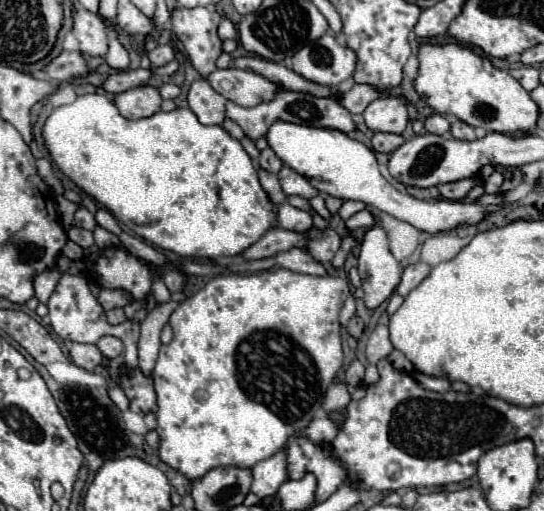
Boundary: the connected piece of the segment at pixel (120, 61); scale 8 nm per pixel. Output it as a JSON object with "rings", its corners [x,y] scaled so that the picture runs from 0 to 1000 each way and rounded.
{"rings":[[[197,47],[197,51],[200,51],[200,102],[197,102],[197,114],[193,114],[193,117],[197,117],[197,125],[200,125],[204,133],[230,137],[230,133],[237,129],[237,106],[233,106],[233,98],[219,86],[208,51],[204,51],[204,47]]]}

